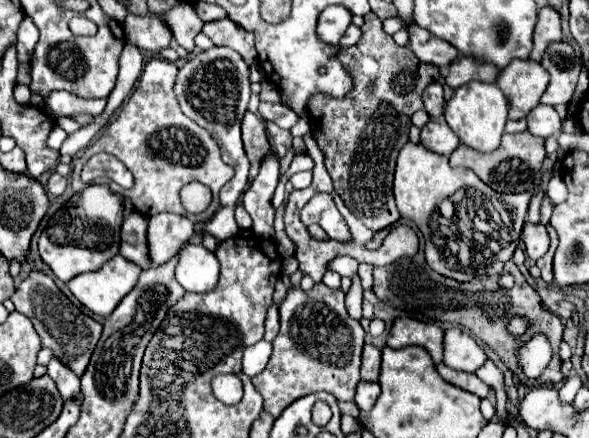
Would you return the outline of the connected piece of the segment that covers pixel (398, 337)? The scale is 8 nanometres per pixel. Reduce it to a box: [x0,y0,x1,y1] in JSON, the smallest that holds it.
[387,318,443,364]

